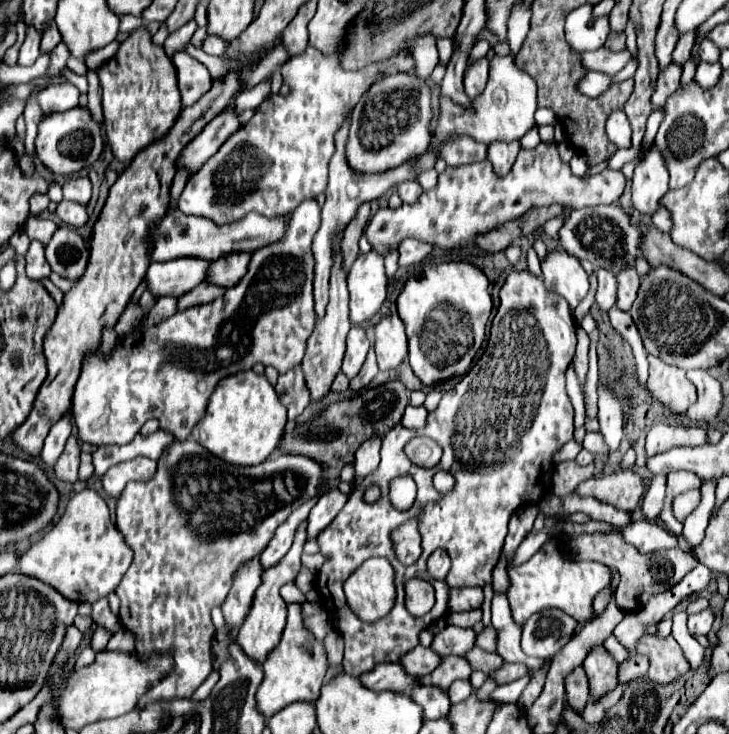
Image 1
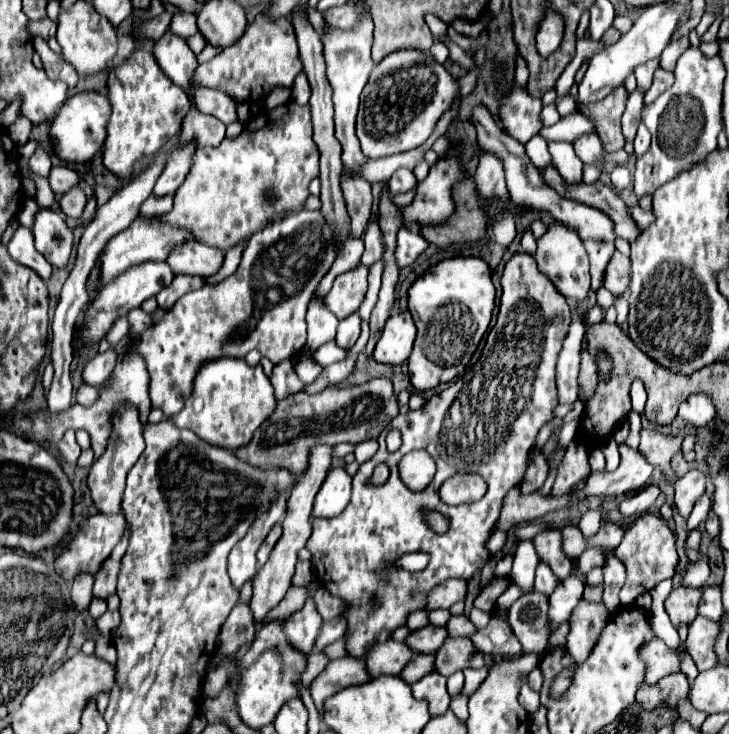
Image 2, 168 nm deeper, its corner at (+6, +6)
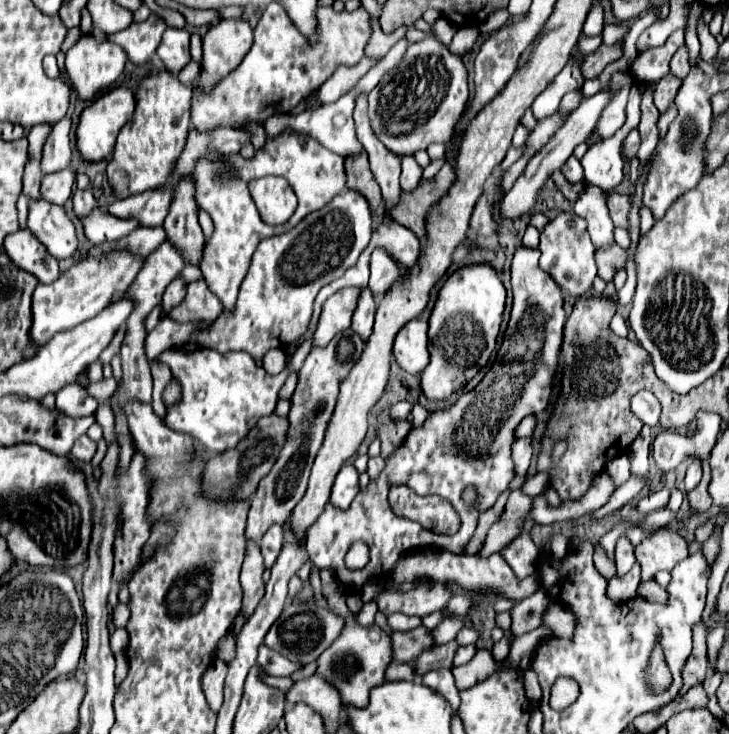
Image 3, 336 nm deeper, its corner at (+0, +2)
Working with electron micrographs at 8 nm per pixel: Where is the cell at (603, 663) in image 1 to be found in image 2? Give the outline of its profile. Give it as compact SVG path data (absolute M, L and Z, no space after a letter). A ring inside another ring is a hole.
M582 601L574 609L570 617L570 633L568 633L566 649L576 663L582 663L590 657L608 619L610 619L610 613L606 611L604 603Z

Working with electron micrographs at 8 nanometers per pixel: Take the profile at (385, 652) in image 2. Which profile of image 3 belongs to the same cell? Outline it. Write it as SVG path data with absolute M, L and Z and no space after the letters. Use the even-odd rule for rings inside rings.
M333 579L330 583L323 583L322 594L326 597L330 610L345 619L345 627L342 630L342 637L338 637L338 641L334 641L318 657L316 675L326 679L340 693L344 707L366 707L370 689L384 683L386 665L392 661L390 637L378 625L362 627L352 619L352 614L346 604L349 589L337 579Z

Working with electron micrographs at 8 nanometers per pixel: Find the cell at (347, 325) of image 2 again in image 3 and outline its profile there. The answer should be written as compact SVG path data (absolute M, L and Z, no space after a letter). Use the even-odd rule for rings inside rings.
M366 287L360 291L358 297L358 307L352 315L352 331L356 331L362 339L366 339L372 333L372 325L374 325L374 313L376 313L376 297L372 295L372 291Z

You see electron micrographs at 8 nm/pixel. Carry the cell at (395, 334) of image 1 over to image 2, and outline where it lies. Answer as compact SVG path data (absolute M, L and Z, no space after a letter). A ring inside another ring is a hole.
M408 311L390 315L382 331L382 337L376 343L376 349L372 355L374 361L390 363L390 365L404 363L412 351L414 337L416 337L416 327Z

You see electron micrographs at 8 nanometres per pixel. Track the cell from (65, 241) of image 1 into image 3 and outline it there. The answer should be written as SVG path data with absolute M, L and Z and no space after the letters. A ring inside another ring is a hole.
M32 201L28 209L28 229L56 259L72 257L78 239L74 223L68 219L64 207L50 205L48 201Z

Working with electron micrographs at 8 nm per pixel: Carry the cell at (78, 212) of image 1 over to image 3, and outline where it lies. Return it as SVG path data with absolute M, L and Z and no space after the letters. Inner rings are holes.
M76 189L72 195L72 205L74 205L74 215L78 219L84 219L94 207L96 207L96 199L92 195L92 189Z

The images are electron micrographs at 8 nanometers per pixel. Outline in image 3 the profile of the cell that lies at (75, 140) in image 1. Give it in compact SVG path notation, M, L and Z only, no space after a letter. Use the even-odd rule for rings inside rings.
M114 87L106 91L104 95L100 95L96 101L92 101L92 105L86 107L84 113L80 115L80 123L76 131L80 155L88 161L98 161L98 159L108 157L114 151L120 129L132 119L134 109L136 109L136 97L130 87Z

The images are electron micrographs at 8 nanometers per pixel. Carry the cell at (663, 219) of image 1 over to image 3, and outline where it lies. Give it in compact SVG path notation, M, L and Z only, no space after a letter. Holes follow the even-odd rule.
M606 191L606 203L608 203L610 219L614 221L614 225L628 229L628 211L632 205L632 197L620 195L616 191Z

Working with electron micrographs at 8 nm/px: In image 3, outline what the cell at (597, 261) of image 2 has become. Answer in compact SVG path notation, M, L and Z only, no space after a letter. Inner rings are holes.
M588 183L578 195L578 199L574 201L574 213L588 221L588 233L596 247L614 243L614 237L612 237L614 225L610 221L610 215L606 209L606 197L600 187Z

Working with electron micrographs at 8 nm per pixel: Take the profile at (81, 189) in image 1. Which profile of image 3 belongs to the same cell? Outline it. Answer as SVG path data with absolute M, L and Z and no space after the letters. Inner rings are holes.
M62 169L42 177L40 195L44 201L50 201L54 205L64 205L72 195L72 187L74 187L74 171Z

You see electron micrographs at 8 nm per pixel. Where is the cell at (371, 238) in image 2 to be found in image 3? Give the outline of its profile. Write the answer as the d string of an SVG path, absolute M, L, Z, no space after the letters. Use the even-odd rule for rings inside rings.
M374 249L370 259L370 283L368 287L376 297L382 297L386 289L396 281L398 267L394 261L390 261L388 253L384 249Z

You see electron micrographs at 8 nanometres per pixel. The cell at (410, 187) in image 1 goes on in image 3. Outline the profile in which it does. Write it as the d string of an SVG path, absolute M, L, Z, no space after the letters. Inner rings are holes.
M404 155L402 157L402 175L400 175L402 189L406 189L406 191L414 189L418 185L420 177L422 177L422 167L414 161L412 155Z

